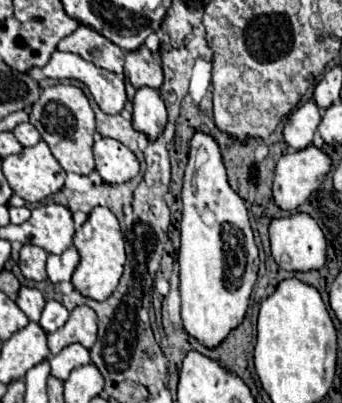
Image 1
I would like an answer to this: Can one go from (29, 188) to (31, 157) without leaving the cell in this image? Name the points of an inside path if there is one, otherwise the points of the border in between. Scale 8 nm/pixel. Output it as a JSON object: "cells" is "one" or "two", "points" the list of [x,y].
{"cells":"one","points":[[31,173]]}

